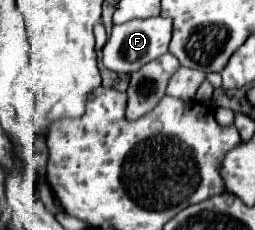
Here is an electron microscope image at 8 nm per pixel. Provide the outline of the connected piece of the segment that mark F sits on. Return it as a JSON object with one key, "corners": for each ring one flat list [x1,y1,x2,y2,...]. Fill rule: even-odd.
{"corners":[[148,17,148,19,132,19,122,25,114,25,112,35,108,43,104,45,102,63,116,73,134,73,142,65,150,63,152,59,158,59,168,51,172,39,172,19,168,17]]}

